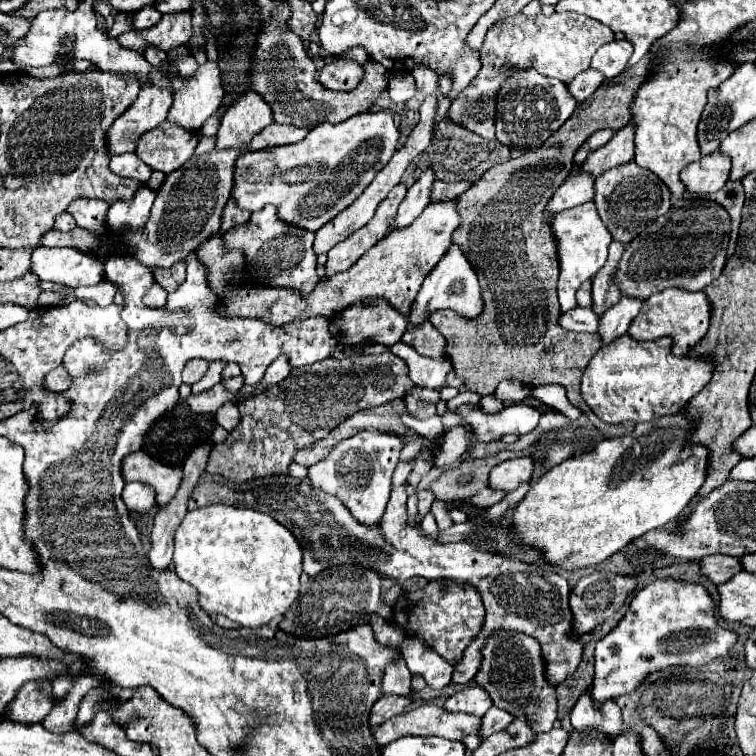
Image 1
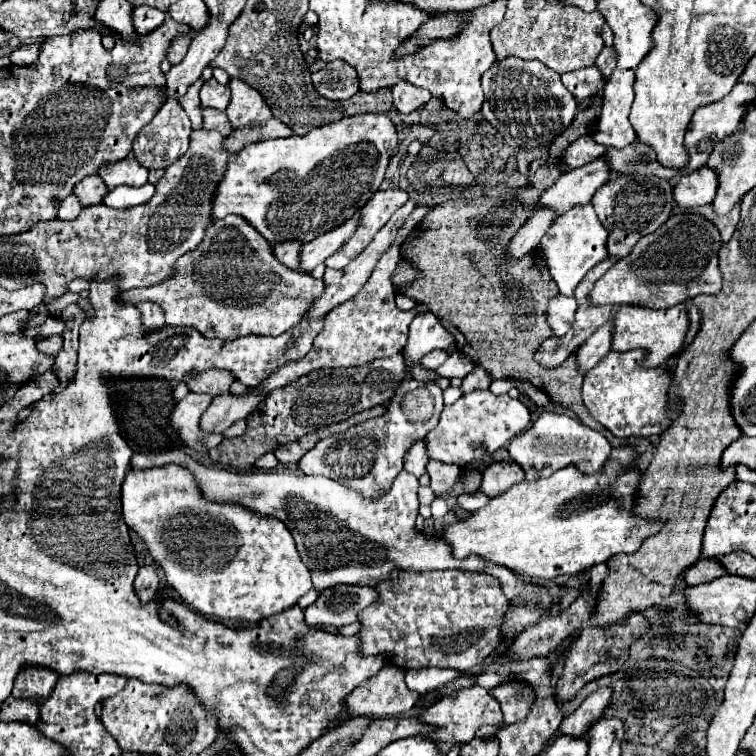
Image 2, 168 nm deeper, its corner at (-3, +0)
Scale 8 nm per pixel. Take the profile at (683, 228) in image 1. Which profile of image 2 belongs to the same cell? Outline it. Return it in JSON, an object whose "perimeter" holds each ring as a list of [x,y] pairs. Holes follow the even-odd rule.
{"perimeter":[[[680,212],[670,216],[656,232],[638,240],[632,252],[620,258],[592,288],[590,300],[594,304],[638,304],[648,308],[670,308],[682,302],[692,300],[698,294],[718,294],[722,286],[722,276],[718,270],[718,252],[722,246],[720,232],[716,224],[706,220],[704,216],[694,216],[692,212]]]}

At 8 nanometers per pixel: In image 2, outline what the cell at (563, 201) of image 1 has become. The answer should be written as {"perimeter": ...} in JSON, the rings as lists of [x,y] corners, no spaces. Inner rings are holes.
{"perimeter":[[[540,210],[540,214],[534,214],[520,230],[518,234],[512,238],[510,246],[508,246],[508,254],[512,254],[514,258],[520,258],[532,250],[538,248],[542,236],[546,234],[546,230],[550,228],[550,224],[558,218],[558,214],[548,214],[548,210]]]}

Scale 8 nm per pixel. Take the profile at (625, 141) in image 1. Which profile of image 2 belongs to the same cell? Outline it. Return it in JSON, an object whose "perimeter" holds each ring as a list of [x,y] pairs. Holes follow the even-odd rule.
{"perimeter":[[[604,156],[596,158],[588,166],[580,166],[568,170],[560,176],[540,198],[538,208],[548,206],[558,214],[564,214],[576,204],[586,204],[592,200],[592,194],[612,178],[612,170],[608,170]]]}

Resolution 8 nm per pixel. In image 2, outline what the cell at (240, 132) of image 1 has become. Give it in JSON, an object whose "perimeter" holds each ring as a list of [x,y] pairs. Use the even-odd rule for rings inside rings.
{"perimeter":[[[232,78],[228,86],[232,90],[232,100],[226,108],[226,116],[232,122],[232,130],[240,130],[252,122],[264,122],[272,118],[268,104],[252,86],[236,78]]]}

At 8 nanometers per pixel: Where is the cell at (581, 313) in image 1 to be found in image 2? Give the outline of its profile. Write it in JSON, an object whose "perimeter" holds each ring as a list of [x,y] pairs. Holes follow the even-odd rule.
{"perimeter":[[[558,294],[556,298],[550,300],[546,312],[548,312],[548,324],[556,336],[564,336],[570,330],[574,316],[576,316],[576,308],[578,304],[574,296]]]}

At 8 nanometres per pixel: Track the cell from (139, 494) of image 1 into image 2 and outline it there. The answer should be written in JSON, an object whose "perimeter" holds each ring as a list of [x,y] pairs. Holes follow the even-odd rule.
{"perimeter":[[[168,464],[150,470],[130,470],[122,482],[122,512],[126,524],[148,544],[154,562],[166,574],[168,586],[178,592],[184,604],[206,618],[256,624],[294,606],[312,588],[310,572],[298,556],[294,538],[278,518],[258,514],[240,504],[216,504],[204,500],[194,486],[194,476],[180,466]]]}

